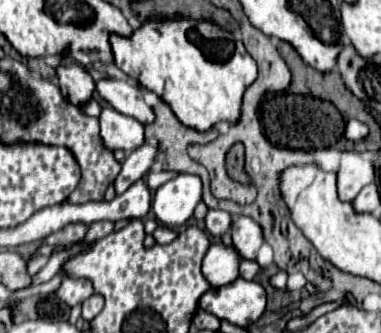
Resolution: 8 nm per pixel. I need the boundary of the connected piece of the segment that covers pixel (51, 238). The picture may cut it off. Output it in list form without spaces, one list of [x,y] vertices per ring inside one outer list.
[[[83,222],[67,224],[67,226],[63,226],[61,230],[49,234],[49,236],[43,240],[43,244],[51,244],[51,246],[69,246],[69,244],[75,244],[75,242],[83,240],[85,234],[87,234],[87,230],[89,230],[89,226],[83,224]]]

